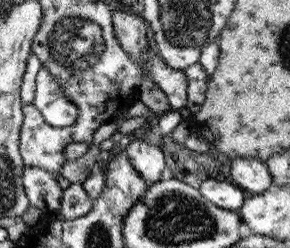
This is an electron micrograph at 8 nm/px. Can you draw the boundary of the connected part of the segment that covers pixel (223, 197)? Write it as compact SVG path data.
M207 179L202 182L199 189L200 195L218 208L238 211L246 201L243 190L236 184L227 183L221 179Z

